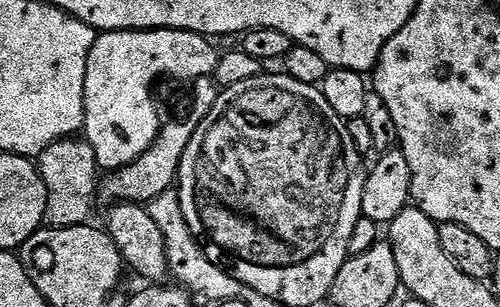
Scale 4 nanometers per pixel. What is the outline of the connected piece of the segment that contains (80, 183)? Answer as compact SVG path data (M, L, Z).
M82 138L58 140L37 157L36 170L45 194L43 223L47 227L70 228L89 221L94 204L93 194L95 196L98 190L96 176L100 173L100 160L95 145L93 148L78 139Z

